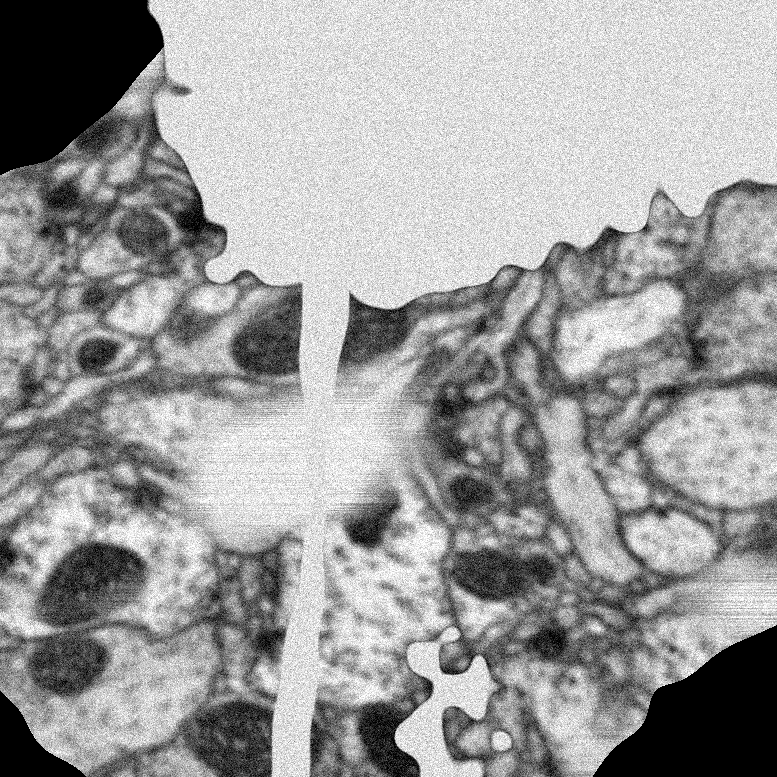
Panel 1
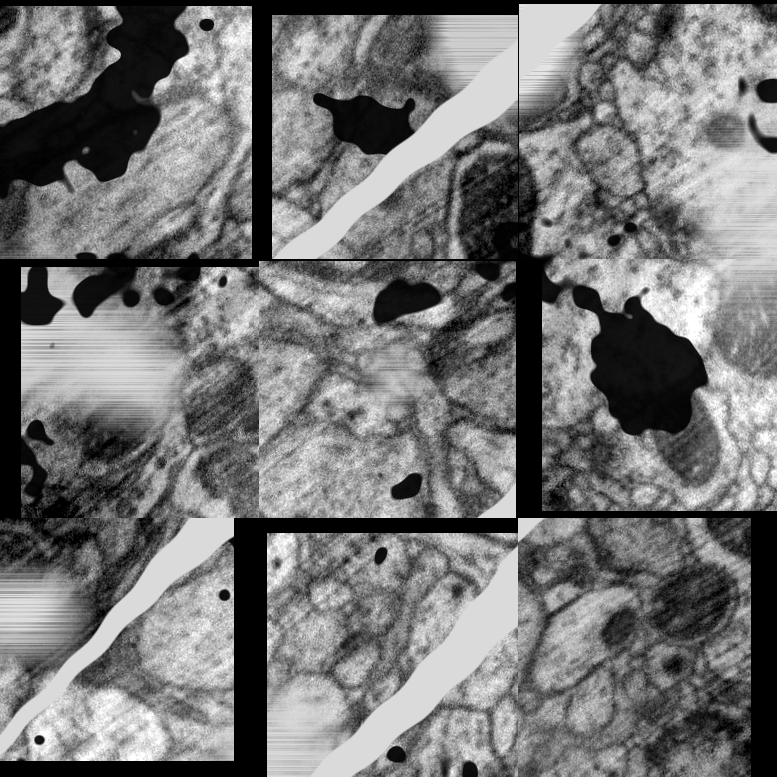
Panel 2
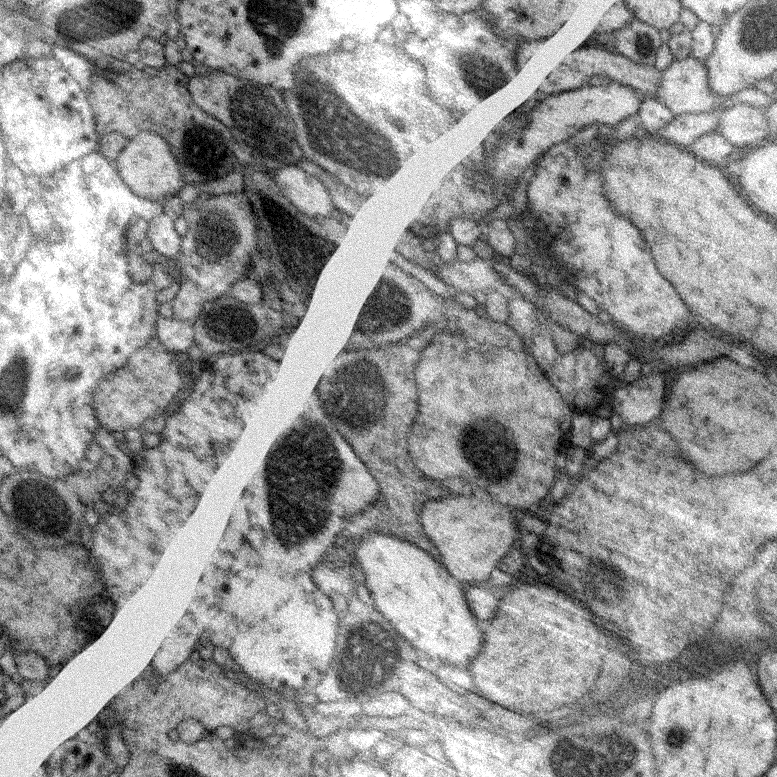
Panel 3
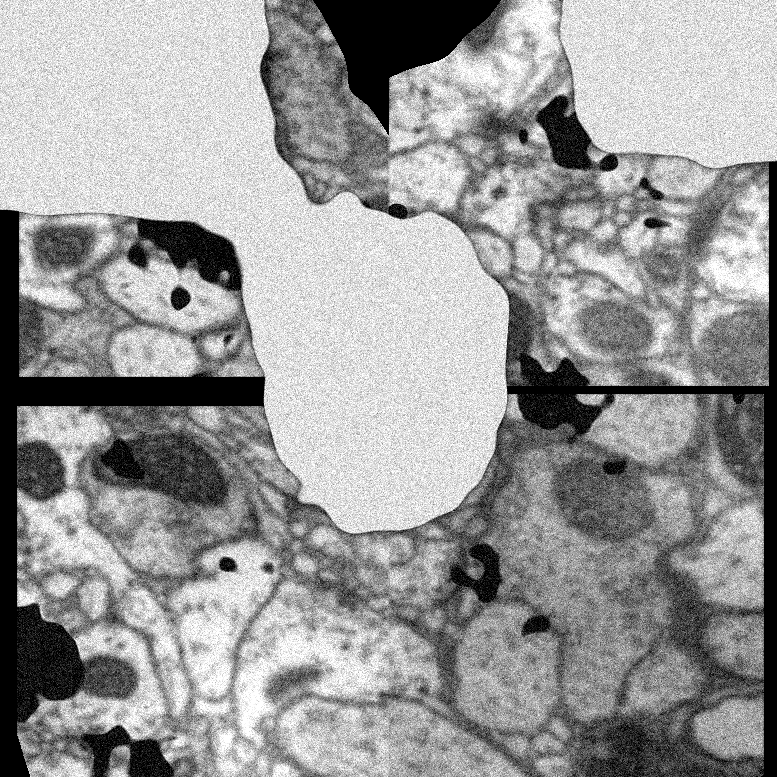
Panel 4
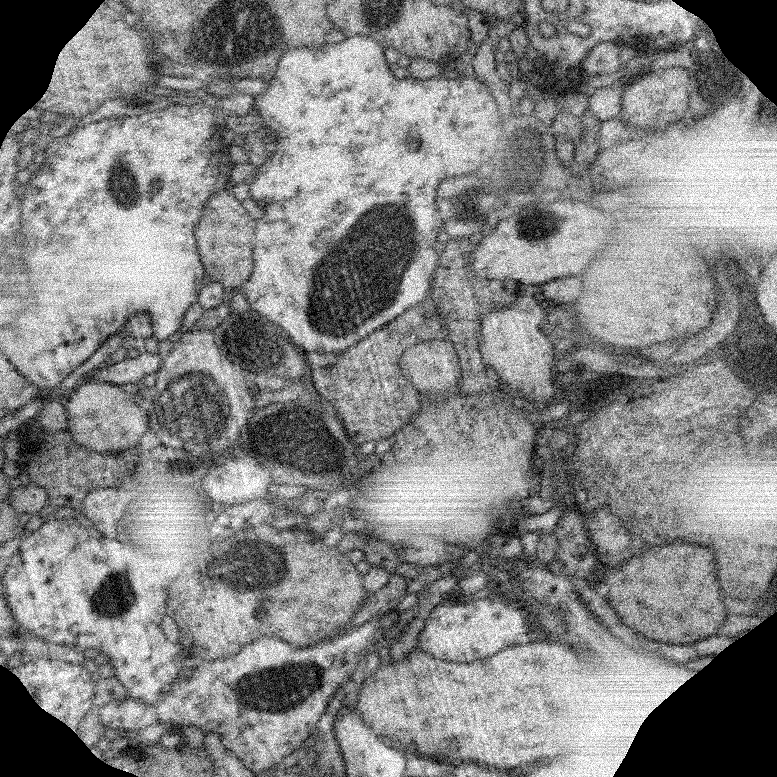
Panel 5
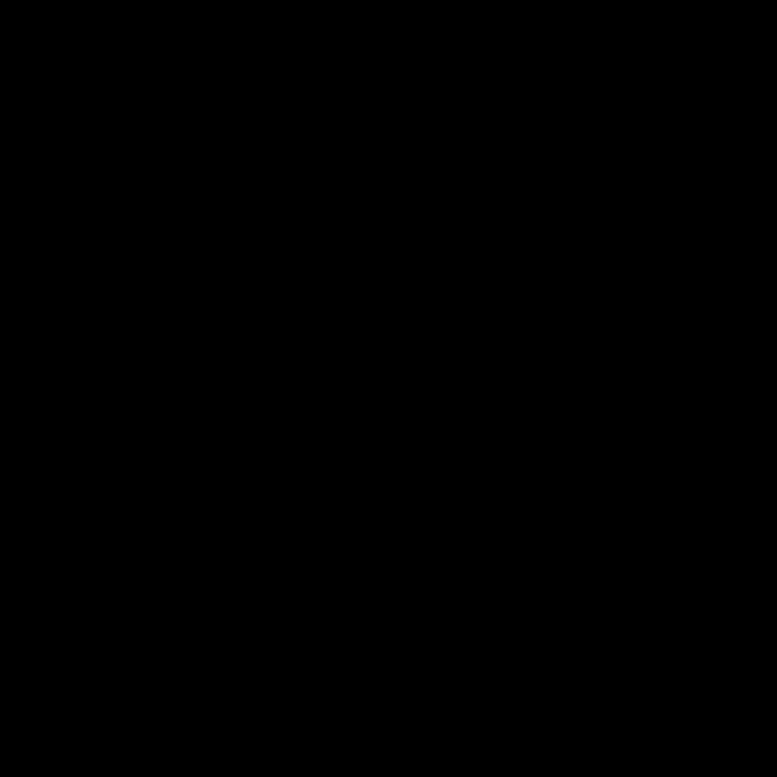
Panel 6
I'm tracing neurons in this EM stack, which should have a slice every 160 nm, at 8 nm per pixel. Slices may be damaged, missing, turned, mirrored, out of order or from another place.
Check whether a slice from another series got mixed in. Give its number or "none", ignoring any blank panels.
none

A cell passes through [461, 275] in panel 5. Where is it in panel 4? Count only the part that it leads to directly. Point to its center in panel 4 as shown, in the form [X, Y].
[744, 351]

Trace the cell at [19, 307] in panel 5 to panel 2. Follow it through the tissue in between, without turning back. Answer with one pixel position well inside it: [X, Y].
[505, 716]

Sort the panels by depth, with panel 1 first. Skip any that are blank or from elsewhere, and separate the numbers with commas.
1, 2, 5, 3, 4

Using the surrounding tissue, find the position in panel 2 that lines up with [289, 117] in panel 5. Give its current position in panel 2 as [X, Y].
[673, 282]

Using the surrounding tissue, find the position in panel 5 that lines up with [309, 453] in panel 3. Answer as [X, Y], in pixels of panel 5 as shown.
[356, 288]

